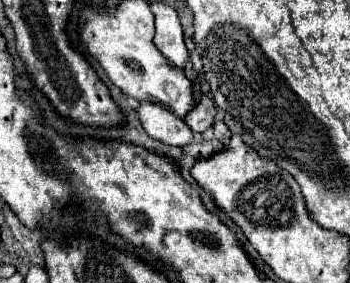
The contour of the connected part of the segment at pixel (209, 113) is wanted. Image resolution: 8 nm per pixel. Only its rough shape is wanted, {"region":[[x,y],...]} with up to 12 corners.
{"region":[[201,95],[185,123],[191,131],[213,125],[217,107],[211,95]]}

